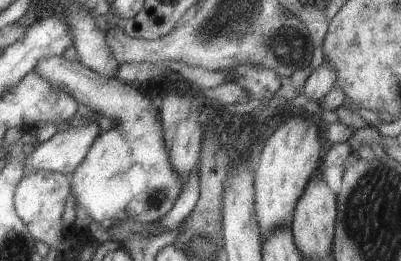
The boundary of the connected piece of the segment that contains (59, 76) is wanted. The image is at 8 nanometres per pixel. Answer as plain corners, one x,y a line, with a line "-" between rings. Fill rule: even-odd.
63,56
47,57
35,63
33,71
51,83
53,87
59,87
61,91
67,91
77,103
90,107
102,117
116,120
115,129
101,132
87,150
83,161
75,167
75,171
69,176
70,191
73,193
74,203
85,210
95,223
107,226
110,223
121,221
133,221
133,223
150,223
162,218
170,211
177,200
183,181
171,167
167,147
163,141
163,127
159,121
158,109
151,103
147,92
141,92
137,83
125,83
115,77
103,77
93,70
85,67
78,60
71,62

